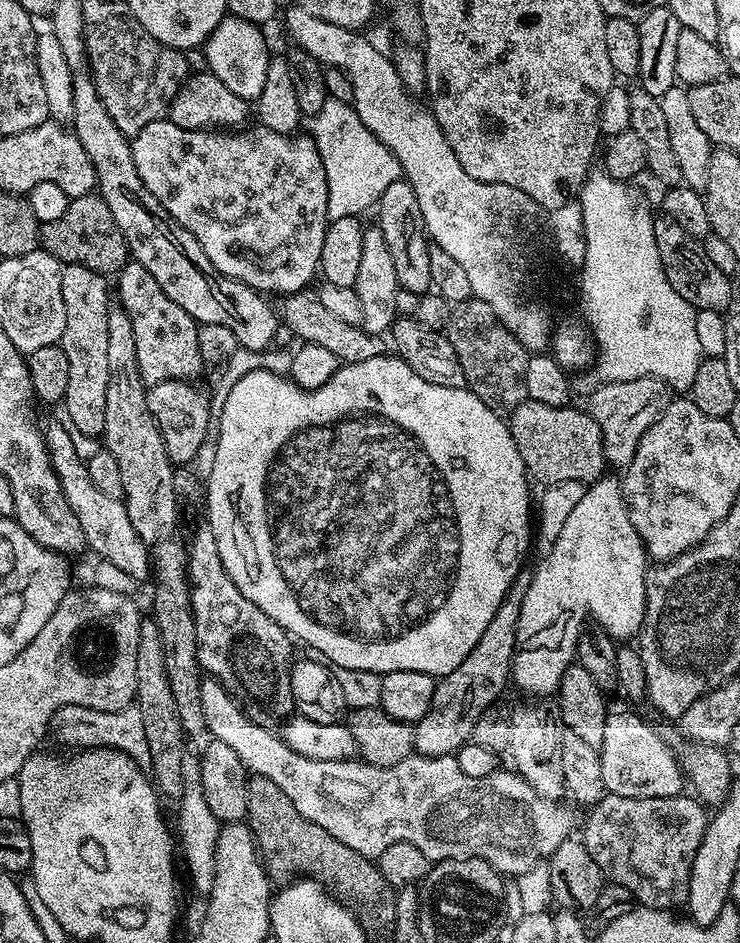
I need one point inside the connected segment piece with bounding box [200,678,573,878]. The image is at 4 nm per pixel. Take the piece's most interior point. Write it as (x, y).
(425, 800)

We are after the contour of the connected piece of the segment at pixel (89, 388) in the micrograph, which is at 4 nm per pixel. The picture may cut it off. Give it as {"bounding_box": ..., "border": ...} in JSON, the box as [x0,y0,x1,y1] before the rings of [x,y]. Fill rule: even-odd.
{"bounding_box":[60,264,110,438],"border":[[[65,264],[62,267],[62,302],[66,306],[66,330],[62,330],[62,338],[60,339],[60,348],[66,354],[66,362],[70,362],[70,382],[66,386],[66,394],[62,401],[62,406],[66,410],[70,410],[70,419],[73,420],[74,426],[78,426],[78,430],[82,430],[82,434],[90,434],[97,438],[103,437],[104,427],[106,426],[106,388],[110,386],[110,361],[107,353],[106,343],[106,318],[108,317],[108,309],[110,301],[108,301],[108,292],[110,296],[110,284],[108,284],[103,275],[94,270],[90,270],[85,264]]]}

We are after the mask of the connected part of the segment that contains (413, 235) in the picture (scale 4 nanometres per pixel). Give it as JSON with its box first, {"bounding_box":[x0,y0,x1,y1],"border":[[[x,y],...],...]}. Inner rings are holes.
{"bounding_box":[378,180,432,294],"border":[[[407,180],[394,182],[394,186],[386,189],[378,205],[380,220],[378,227],[382,230],[382,238],[386,238],[386,246],[390,246],[390,255],[394,258],[394,270],[398,274],[401,289],[408,292],[424,294],[432,288],[430,278],[430,237],[424,231],[422,210],[418,210],[418,198]]]}

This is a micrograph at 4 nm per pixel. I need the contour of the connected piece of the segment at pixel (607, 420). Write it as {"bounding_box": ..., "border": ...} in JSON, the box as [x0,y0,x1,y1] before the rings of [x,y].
{"bounding_box":[586,378,670,470],"border":[[[634,378],[630,382],[601,383],[588,396],[586,411],[598,424],[604,443],[604,459],[617,470],[623,469],[634,458],[642,434],[659,418],[670,399],[670,389],[658,378]]]}

